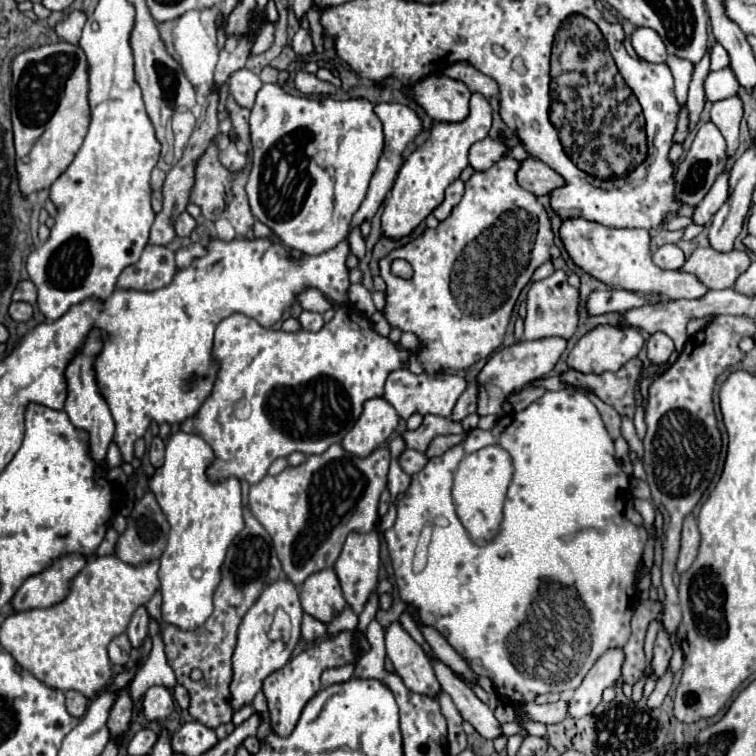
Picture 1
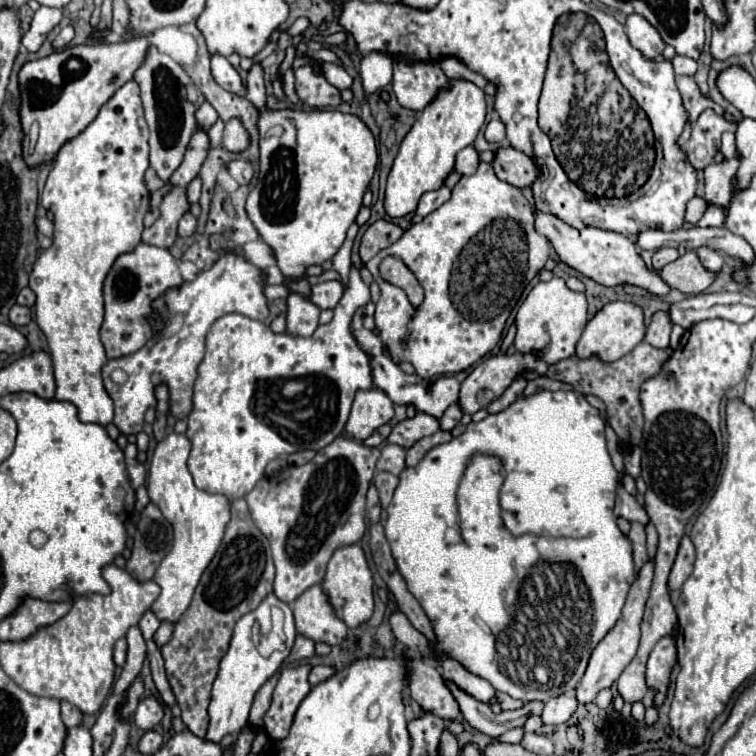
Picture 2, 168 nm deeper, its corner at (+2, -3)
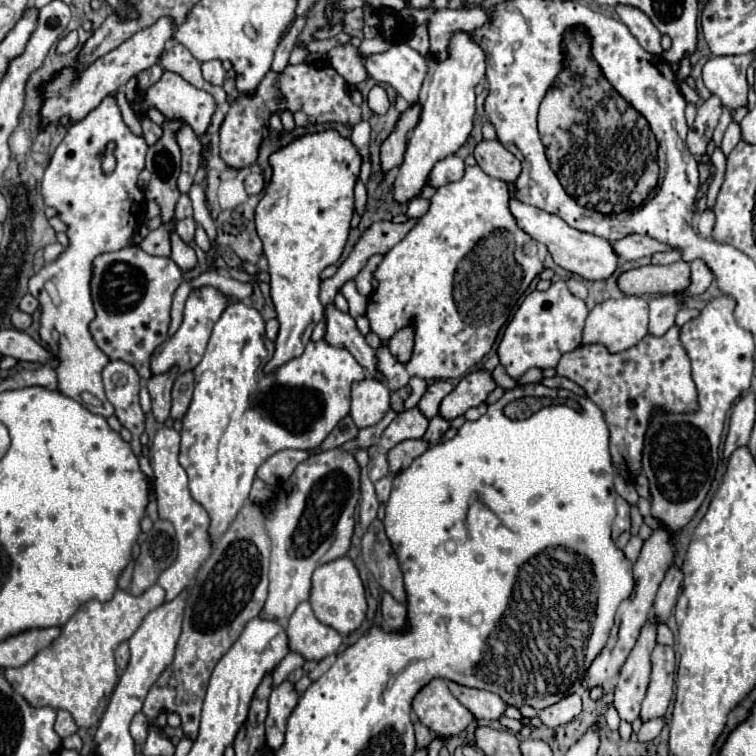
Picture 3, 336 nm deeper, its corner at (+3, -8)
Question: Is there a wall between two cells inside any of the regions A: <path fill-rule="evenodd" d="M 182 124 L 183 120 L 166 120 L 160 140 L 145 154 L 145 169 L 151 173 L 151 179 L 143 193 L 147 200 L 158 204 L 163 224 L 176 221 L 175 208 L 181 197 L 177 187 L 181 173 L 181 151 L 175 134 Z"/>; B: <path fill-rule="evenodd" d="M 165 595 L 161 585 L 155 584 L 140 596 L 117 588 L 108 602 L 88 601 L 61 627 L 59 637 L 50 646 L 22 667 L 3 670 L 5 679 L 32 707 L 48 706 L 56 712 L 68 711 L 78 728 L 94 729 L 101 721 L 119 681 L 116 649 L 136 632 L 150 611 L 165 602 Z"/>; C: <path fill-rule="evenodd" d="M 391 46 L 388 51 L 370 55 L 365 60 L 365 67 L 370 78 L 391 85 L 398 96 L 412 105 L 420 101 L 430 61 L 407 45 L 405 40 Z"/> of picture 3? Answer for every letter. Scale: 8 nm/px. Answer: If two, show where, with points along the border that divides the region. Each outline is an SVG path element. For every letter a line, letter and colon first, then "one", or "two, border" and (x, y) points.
A: one
B: one
C: one

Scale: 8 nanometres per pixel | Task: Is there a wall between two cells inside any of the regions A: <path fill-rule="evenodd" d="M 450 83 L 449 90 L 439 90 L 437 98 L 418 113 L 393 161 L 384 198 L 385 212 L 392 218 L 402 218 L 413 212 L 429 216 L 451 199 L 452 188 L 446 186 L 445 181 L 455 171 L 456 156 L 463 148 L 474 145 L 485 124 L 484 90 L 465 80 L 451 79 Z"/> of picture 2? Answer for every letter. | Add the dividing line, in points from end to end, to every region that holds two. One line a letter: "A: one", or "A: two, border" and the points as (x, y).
A: two, border (444, 185), (433, 191), (427, 191), (418, 200), (416, 211)

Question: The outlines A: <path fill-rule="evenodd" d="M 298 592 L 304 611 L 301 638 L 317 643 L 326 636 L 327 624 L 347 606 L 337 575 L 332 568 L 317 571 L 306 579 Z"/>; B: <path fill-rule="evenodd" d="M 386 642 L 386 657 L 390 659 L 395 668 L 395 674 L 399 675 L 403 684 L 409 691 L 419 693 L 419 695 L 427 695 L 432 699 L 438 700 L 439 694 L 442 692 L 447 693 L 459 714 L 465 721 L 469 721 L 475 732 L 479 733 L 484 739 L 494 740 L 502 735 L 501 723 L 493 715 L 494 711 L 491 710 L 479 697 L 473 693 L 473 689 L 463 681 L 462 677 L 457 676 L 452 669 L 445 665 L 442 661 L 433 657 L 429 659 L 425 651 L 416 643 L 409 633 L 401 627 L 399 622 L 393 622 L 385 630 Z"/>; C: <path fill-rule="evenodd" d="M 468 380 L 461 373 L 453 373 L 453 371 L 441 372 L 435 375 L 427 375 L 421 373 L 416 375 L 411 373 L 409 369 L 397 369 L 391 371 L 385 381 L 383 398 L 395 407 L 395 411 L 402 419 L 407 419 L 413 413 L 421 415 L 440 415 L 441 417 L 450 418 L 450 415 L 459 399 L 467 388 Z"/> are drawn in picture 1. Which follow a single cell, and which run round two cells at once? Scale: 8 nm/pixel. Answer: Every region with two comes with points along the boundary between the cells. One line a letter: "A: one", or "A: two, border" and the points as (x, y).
A: two, border (304, 614), (309, 614), (326, 624)
B: two, border (430, 659), (430, 665), (442, 691)
C: one

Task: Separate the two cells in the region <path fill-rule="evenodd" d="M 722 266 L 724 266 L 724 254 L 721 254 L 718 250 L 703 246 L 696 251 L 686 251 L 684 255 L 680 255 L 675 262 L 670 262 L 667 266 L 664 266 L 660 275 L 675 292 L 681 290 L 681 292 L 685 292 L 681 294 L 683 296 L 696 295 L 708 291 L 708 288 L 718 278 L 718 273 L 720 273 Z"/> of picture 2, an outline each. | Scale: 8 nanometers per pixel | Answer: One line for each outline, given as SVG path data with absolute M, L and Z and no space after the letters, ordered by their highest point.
M703 246L696 252L705 269L720 273L722 266L724 266L724 254L718 250L709 249L707 246Z
M686 251L664 266L660 275L672 290L685 292L683 296L706 293L718 278L718 273L705 269L696 251Z

